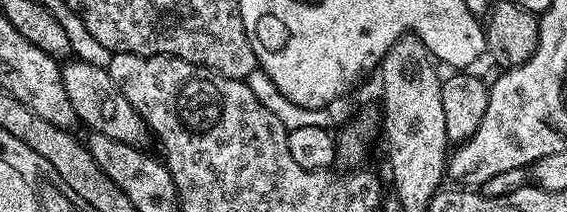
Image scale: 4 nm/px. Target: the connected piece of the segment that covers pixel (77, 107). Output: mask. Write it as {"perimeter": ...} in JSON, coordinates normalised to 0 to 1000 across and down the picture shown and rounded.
{"perimeter":[[[129,274],[108,311],[109,401],[116,401],[116,458],[131,514],[136,566],[150,580],[157,623],[185,632],[205,665],[220,670],[226,689],[252,698],[259,656],[265,656],[261,594],[242,533],[229,476],[215,458],[215,439],[201,401],[190,354],[189,316],[159,307],[152,288]]]}

